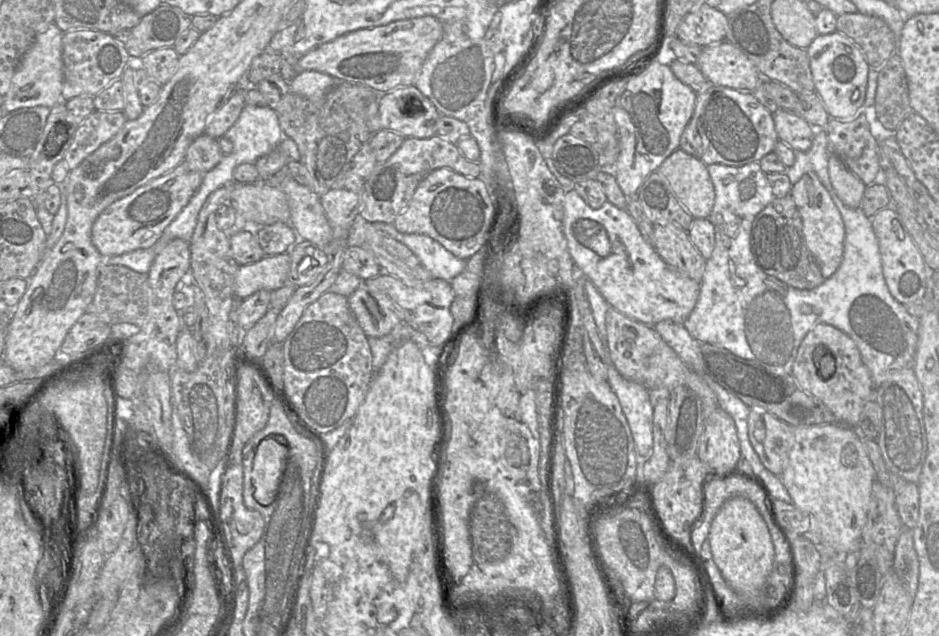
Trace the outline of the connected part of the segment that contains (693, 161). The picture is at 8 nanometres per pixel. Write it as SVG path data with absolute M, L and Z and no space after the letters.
M679 148L656 171L668 180L674 195L693 218L709 217L715 202L715 191L706 164Z

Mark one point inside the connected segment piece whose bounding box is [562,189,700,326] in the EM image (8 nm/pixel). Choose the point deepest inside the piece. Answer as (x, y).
(605, 244)

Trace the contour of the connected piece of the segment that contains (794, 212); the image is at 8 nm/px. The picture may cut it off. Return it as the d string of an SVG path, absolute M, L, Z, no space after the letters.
M776 197L754 218L750 246L757 266L764 273L797 289L813 289L825 278L806 245L802 228L802 218L792 197Z

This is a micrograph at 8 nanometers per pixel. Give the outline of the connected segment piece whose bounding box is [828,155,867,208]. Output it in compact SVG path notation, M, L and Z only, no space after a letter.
M830 155L828 172L839 199L850 208L859 208L866 185L836 155Z

